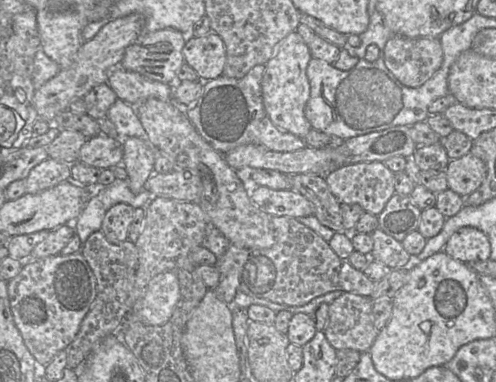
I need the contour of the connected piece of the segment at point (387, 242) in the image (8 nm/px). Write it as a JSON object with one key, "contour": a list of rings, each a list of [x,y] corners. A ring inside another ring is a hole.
{"contour":[[[380,228],[374,230],[371,235],[374,241],[371,260],[378,261],[390,269],[408,268],[412,264],[412,256],[406,251],[402,242]]]}

